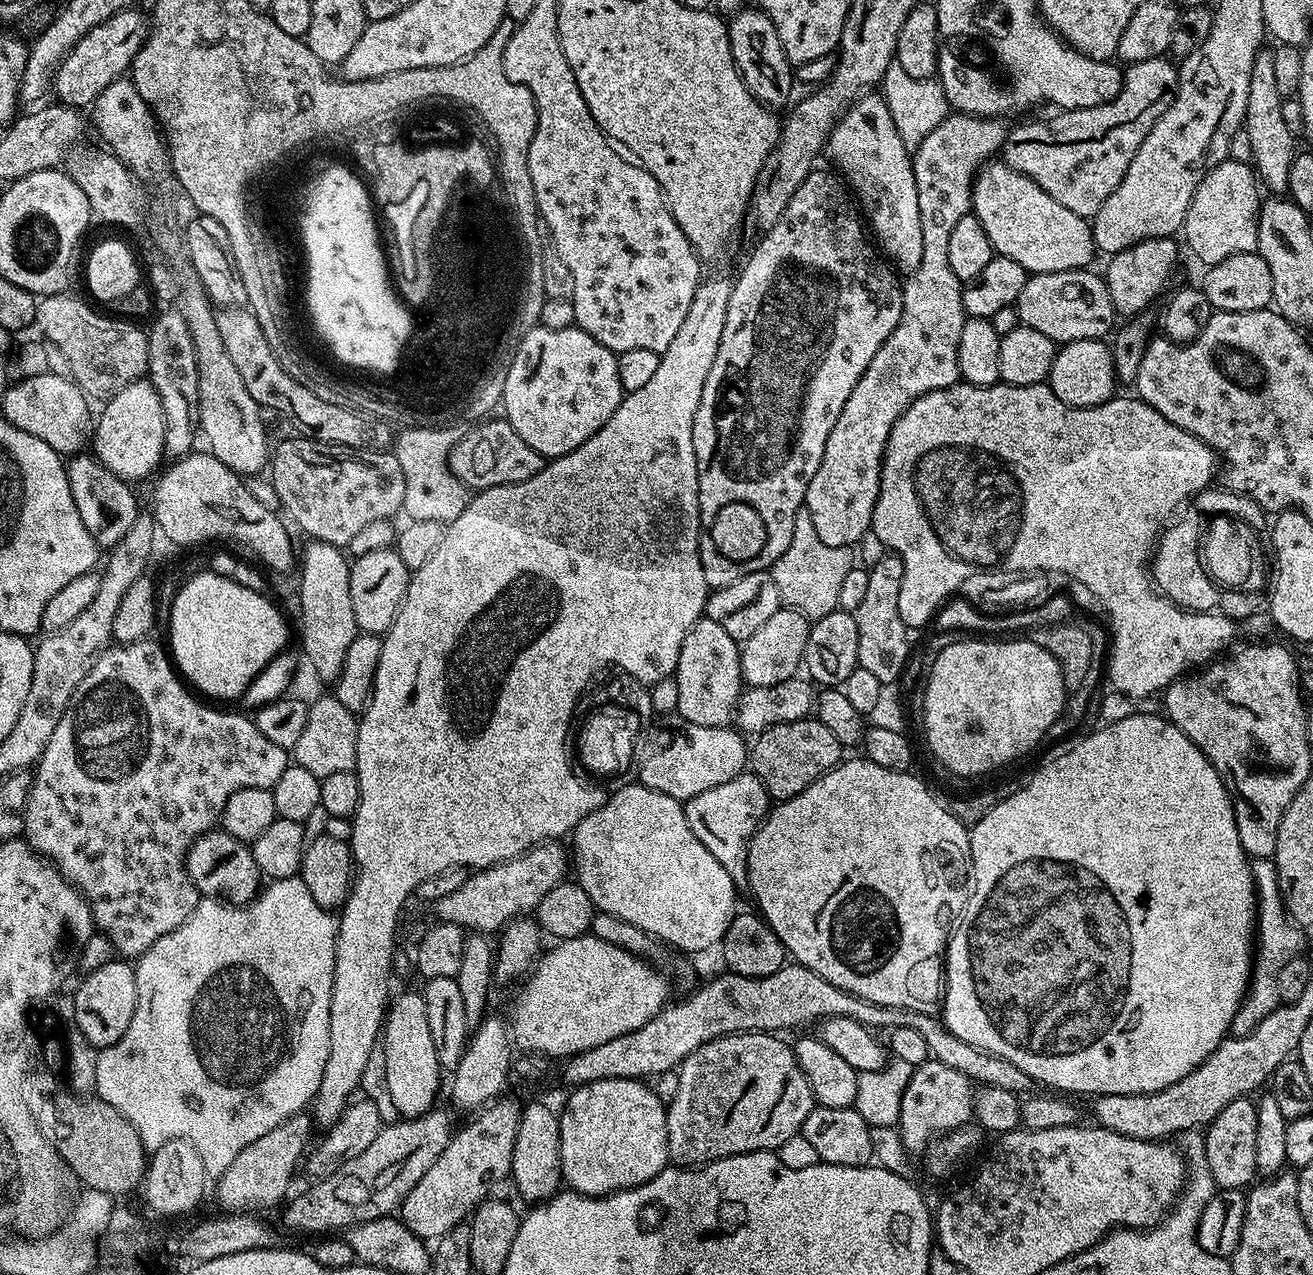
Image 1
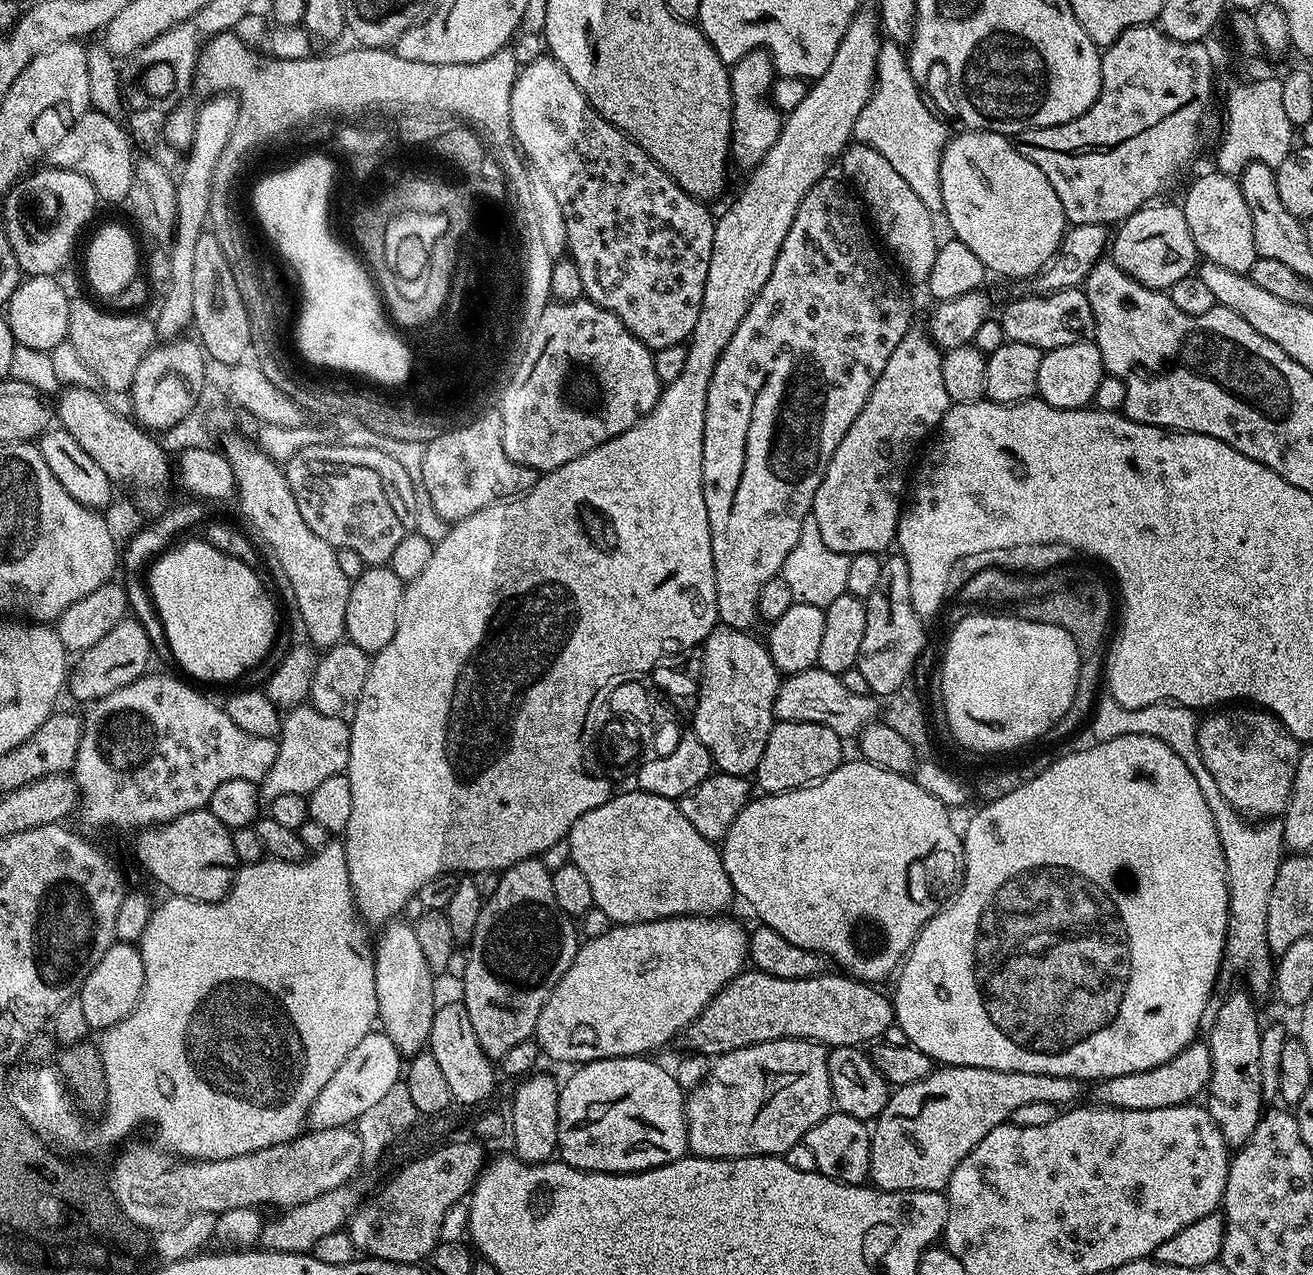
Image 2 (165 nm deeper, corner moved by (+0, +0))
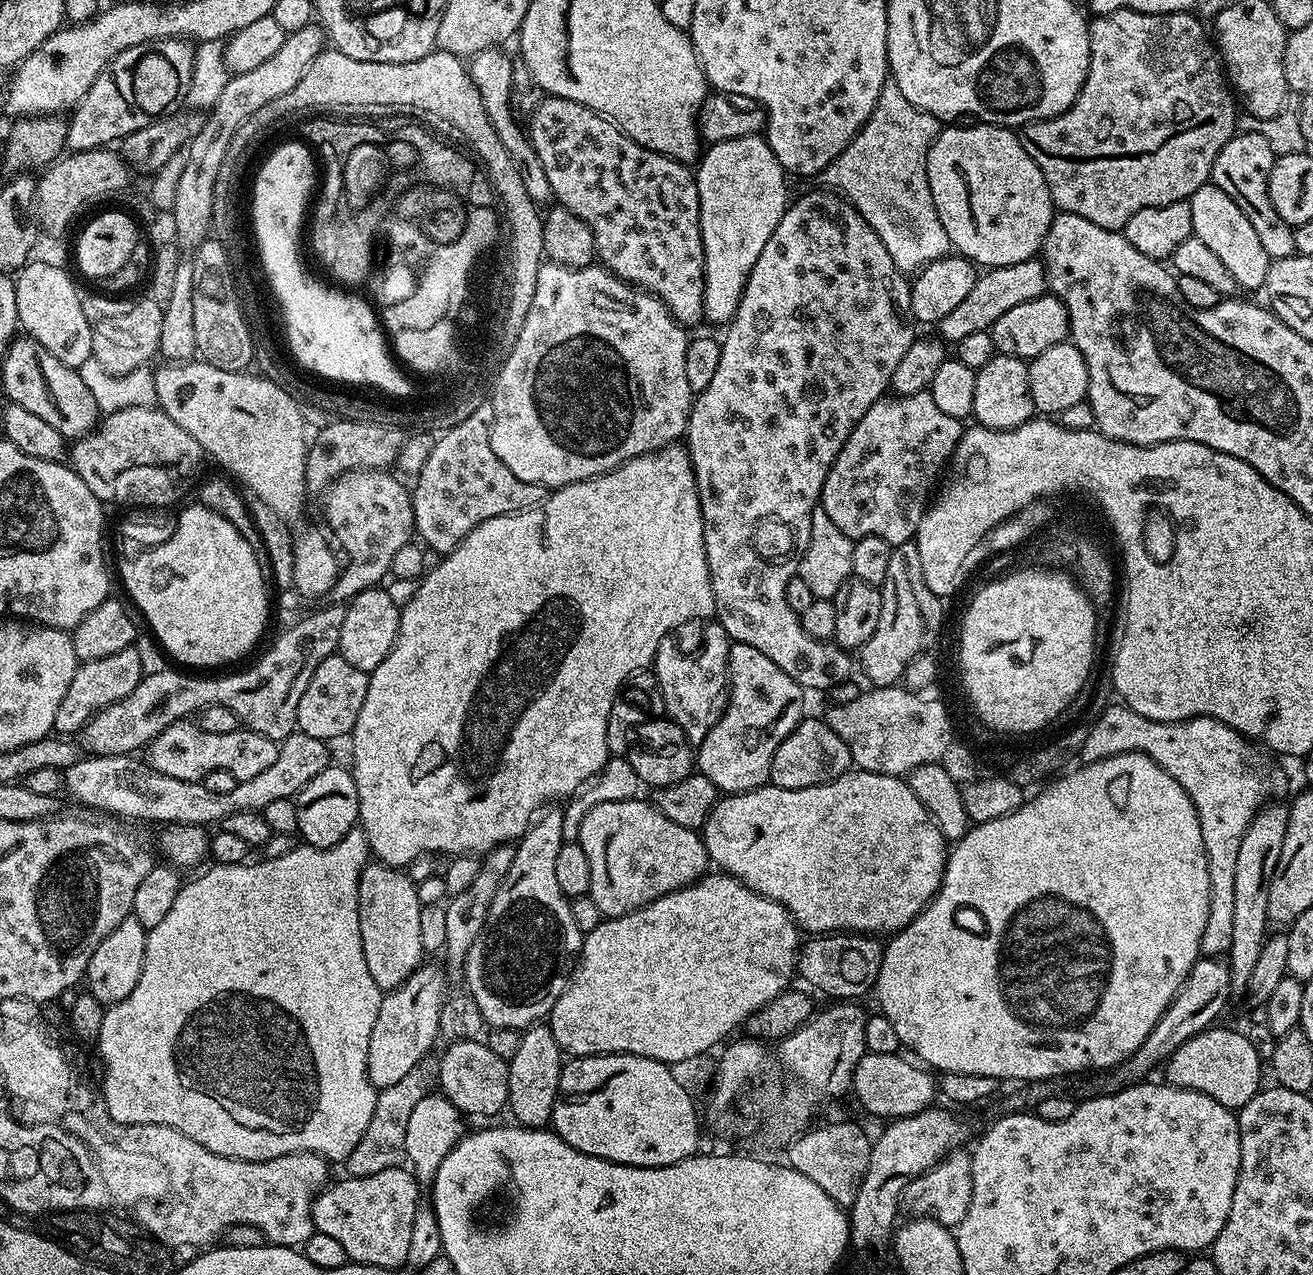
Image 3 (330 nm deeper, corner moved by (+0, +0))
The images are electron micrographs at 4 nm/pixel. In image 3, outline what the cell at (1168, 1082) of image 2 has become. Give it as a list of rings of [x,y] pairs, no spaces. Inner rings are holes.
[[[1213,1026],[1190,1038],[1163,1065],[1163,1079],[1176,1088],[1206,1094],[1222,1106],[1239,1110],[1260,1091],[1260,1052],[1240,1032],[1232,1028]]]

